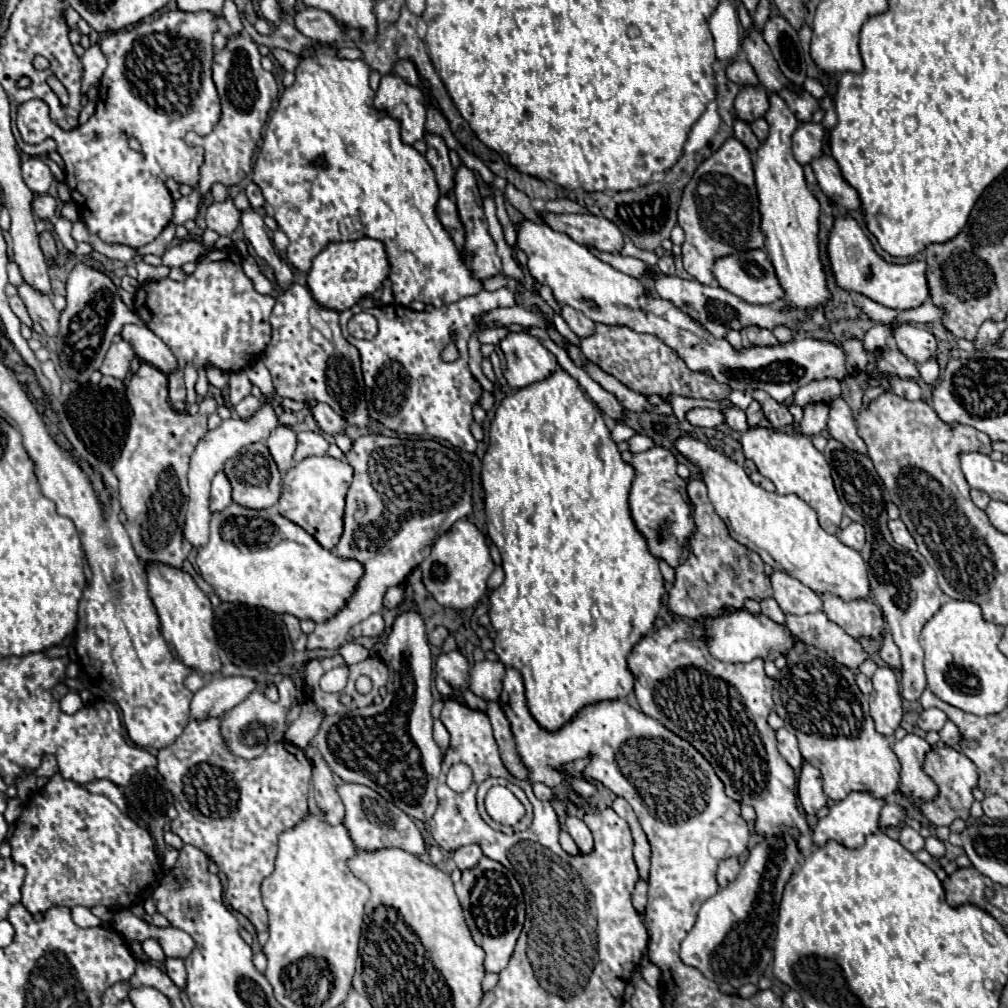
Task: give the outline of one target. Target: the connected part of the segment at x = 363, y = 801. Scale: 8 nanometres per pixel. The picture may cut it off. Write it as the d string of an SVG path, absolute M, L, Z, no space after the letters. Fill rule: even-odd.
M343 782L337 786L337 794L341 796L341 800L345 804L343 826L349 830L349 838L353 840L353 844L357 848L365 848L365 850L401 848L415 856L421 856L425 852L425 844L423 844L421 832L417 830L415 822L405 812L401 812L393 802L387 802L383 796L379 796L375 790L363 786L363 784Z

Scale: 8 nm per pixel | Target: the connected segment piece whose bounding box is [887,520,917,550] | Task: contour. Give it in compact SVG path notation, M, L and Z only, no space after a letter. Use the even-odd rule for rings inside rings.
M889 520L887 528L889 528L889 532L891 532L891 536L893 536L893 540L897 544L905 546L907 550L917 550L917 544L915 544L913 536L907 532L907 528L905 528L905 524L901 520Z

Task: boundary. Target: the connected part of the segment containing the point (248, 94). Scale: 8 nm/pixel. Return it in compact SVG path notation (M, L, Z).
M245 32L227 38L225 48L213 56L211 74L221 98L221 120L217 122L213 132L203 138L205 164L201 168L201 180L189 196L175 200L173 224L185 224L187 220L193 220L199 212L201 194L207 194L213 184L221 182L223 186L231 188L239 184L247 174L251 174L253 150L257 146L257 140L261 138L261 128L267 122L269 110L277 100L275 76L271 72L263 72L257 44Z

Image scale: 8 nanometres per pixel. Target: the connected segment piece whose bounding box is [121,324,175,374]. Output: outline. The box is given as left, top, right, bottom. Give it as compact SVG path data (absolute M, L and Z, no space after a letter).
M125 324L121 330L121 338L133 346L139 360L153 364L165 374L175 368L175 356L149 328L137 324Z

